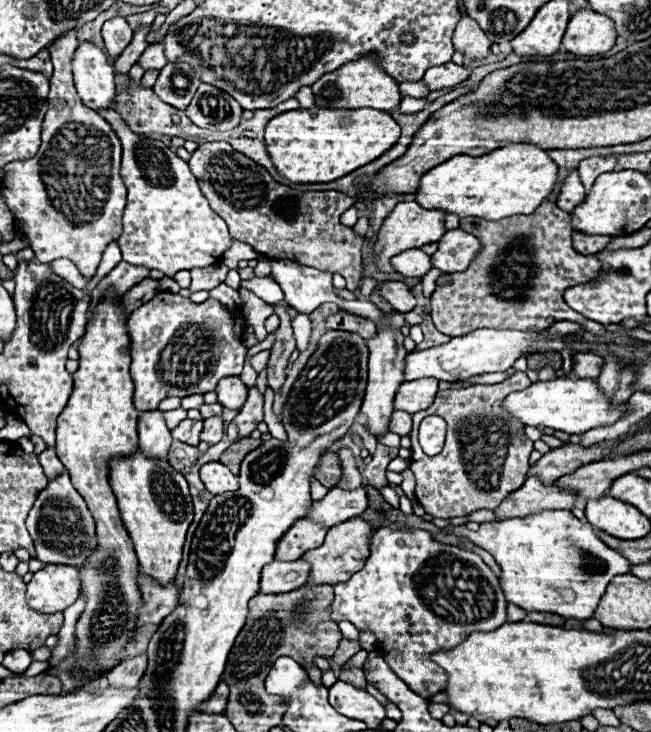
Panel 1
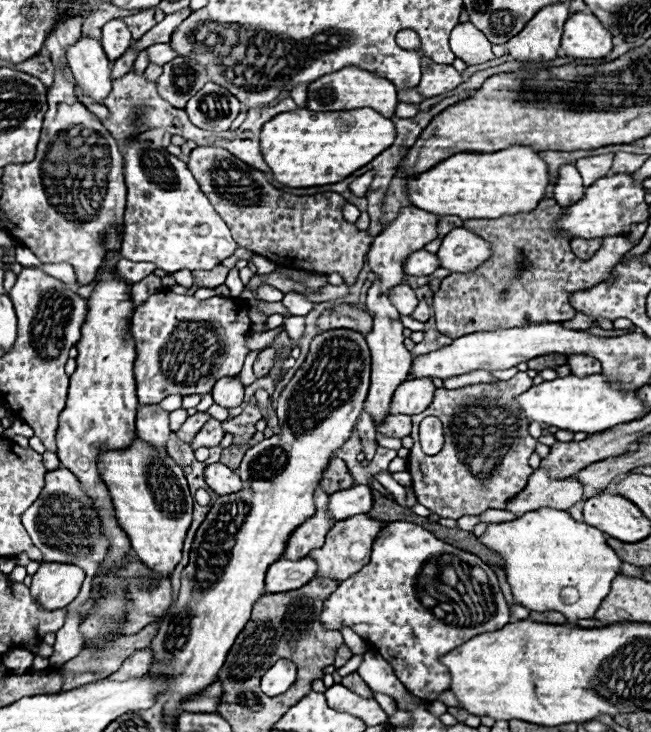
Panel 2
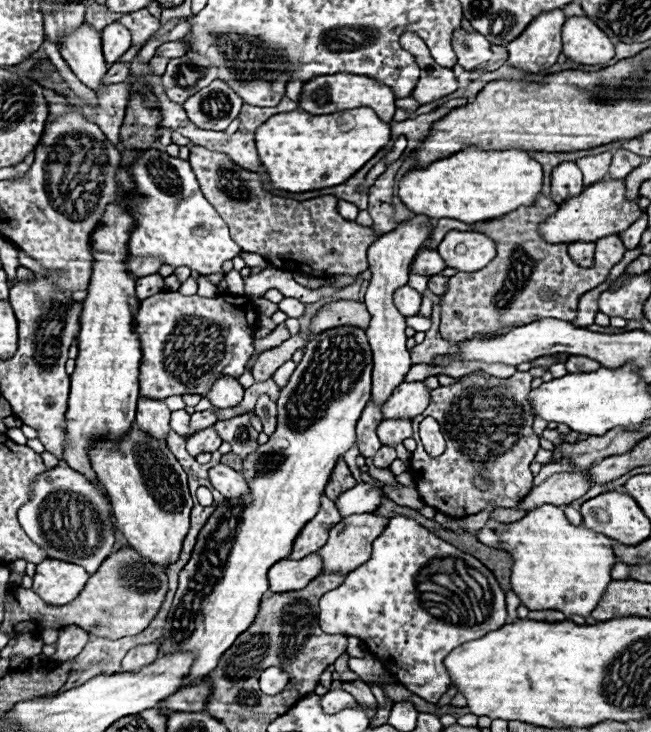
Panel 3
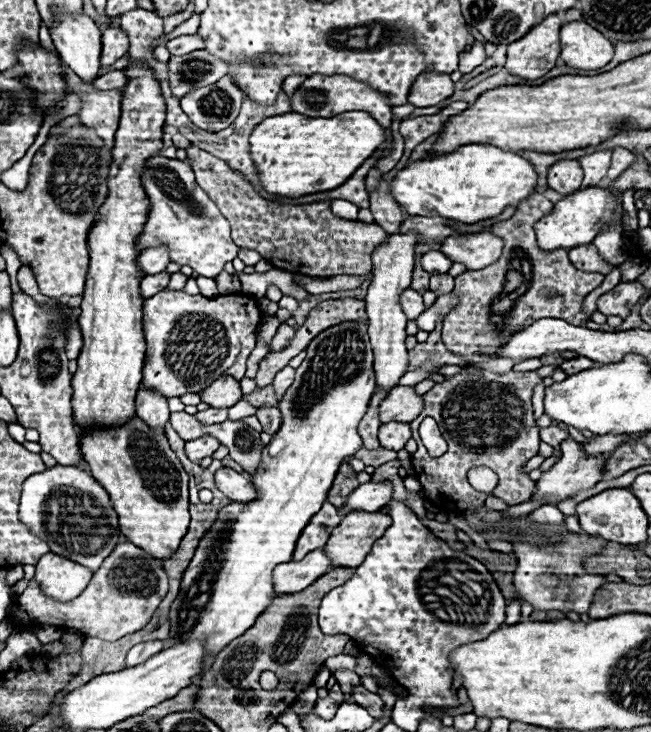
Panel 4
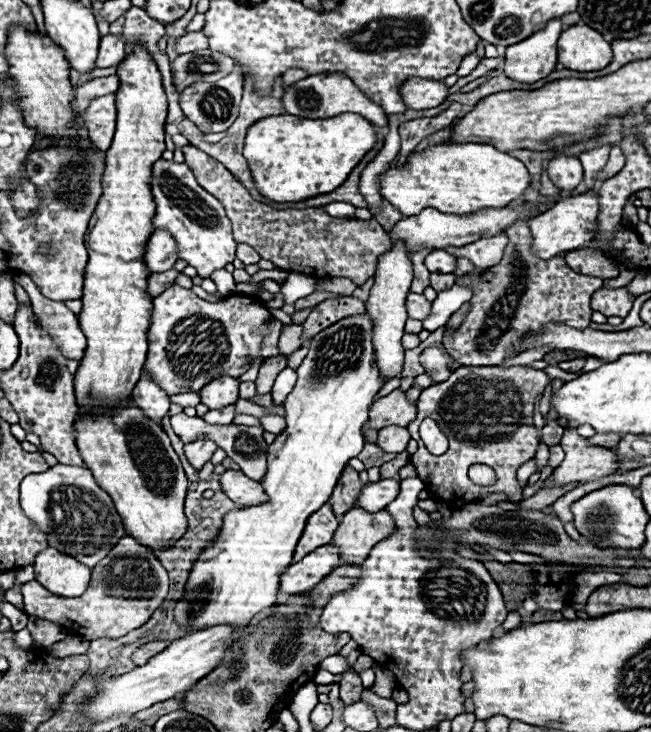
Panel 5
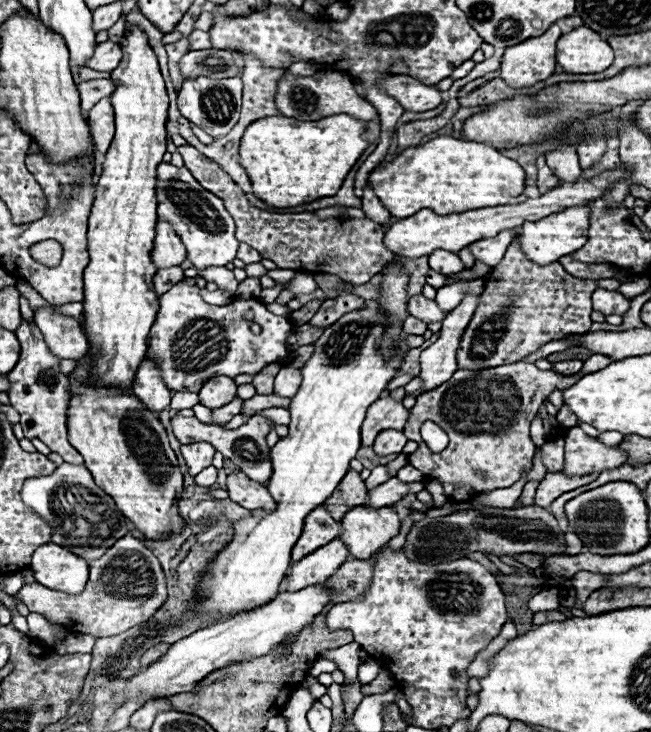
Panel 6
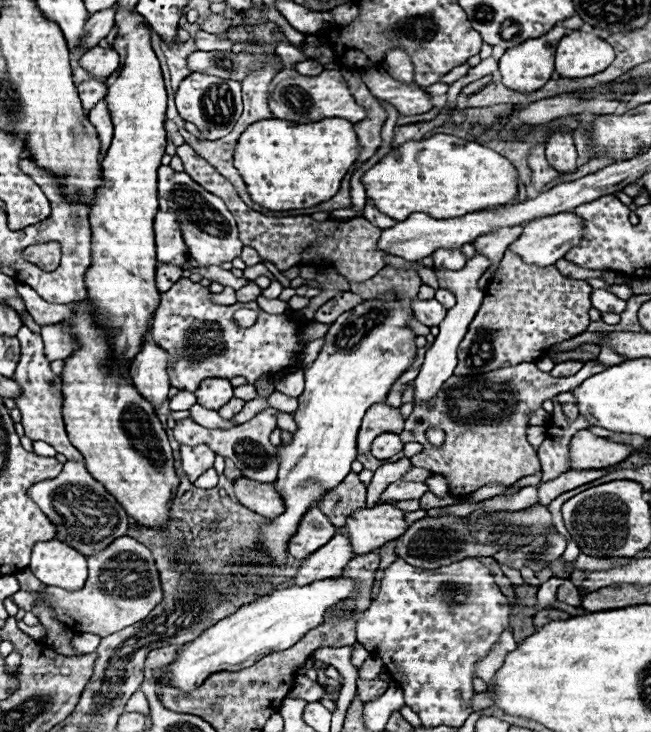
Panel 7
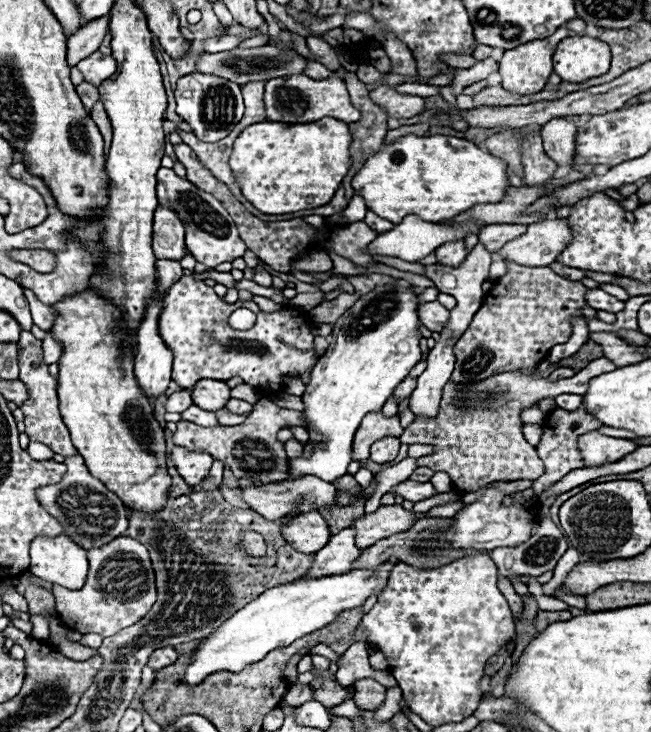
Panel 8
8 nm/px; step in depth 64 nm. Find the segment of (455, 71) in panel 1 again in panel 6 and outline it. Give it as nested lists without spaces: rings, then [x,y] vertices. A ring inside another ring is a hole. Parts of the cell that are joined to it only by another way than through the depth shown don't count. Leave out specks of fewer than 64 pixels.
[[[388,76],[376,82],[380,90],[396,98],[406,112],[426,112],[440,104],[440,92],[436,86],[424,86],[410,76]]]

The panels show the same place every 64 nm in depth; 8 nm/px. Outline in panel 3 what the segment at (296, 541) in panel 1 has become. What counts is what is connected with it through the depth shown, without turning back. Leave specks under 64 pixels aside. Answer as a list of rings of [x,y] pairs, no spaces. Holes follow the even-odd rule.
[[[326,496],[322,498],[322,506],[320,506],[320,512],[300,530],[300,534],[296,536],[294,540],[294,546],[292,546],[292,554],[290,558],[292,560],[300,560],[316,550],[320,550],[326,540],[328,540],[328,530],[332,526],[336,526],[338,522],[342,520],[342,516],[338,514],[338,508],[334,502],[330,502]]]

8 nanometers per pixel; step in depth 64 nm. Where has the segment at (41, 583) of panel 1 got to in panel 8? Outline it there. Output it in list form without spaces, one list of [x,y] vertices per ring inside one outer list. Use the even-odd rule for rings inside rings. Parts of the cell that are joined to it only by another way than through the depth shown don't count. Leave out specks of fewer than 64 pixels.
[[[36,536],[30,546],[30,572],[46,582],[78,590],[88,576],[86,550],[72,538],[60,536]]]

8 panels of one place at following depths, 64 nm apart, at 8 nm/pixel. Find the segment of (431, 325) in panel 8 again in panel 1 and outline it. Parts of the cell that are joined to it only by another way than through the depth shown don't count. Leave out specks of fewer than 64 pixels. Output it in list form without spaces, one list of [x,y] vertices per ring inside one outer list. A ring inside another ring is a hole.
[[[384,282],[380,288],[380,296],[384,296],[394,310],[406,314],[416,306],[416,298],[412,296],[410,286],[406,286],[404,282]]]

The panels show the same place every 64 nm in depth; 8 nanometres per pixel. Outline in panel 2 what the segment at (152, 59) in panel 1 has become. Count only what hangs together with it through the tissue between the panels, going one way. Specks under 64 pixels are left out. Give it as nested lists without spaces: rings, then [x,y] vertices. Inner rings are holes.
[[[154,44],[148,48],[148,56],[150,56],[150,62],[164,64],[164,62],[170,62],[172,58],[176,58],[178,54],[172,50],[170,44]]]

